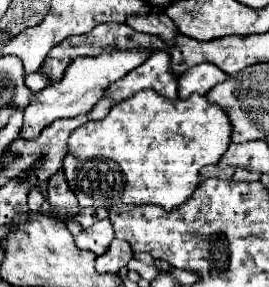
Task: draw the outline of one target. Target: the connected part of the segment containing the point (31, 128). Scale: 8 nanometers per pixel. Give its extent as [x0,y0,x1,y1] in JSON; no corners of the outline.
[20,50,150,140]

